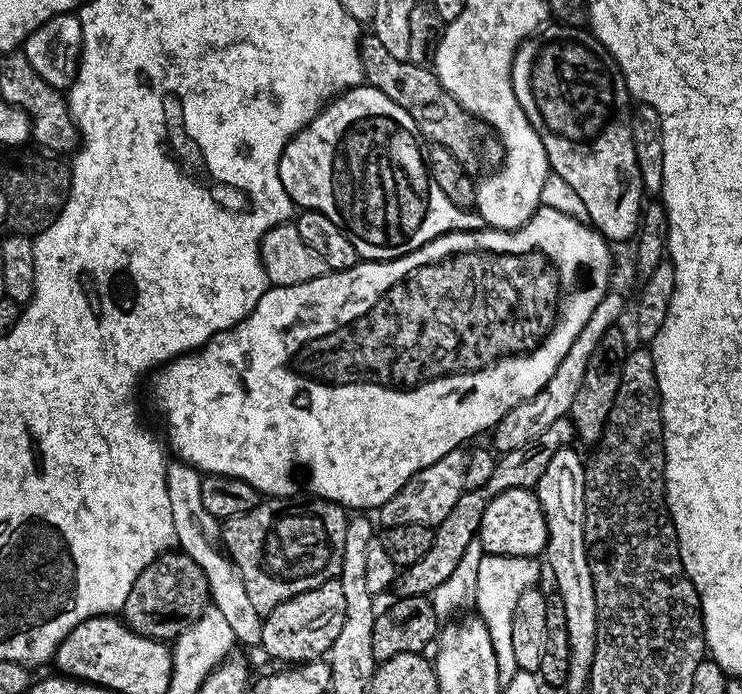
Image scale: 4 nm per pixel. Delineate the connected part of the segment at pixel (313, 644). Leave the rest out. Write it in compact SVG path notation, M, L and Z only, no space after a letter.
M339 578L322 582L322 586L314 586L314 590L306 590L278 606L269 616L263 617L262 638L259 647L264 648L268 656L276 660L288 660L292 664L299 664L310 660L319 660L332 647L334 638L338 638L338 630L342 630L342 622L346 622L346 597Z

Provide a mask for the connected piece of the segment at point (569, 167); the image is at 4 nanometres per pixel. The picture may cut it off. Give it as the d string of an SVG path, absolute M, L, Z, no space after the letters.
M553 23L539 34L528 37L514 54L512 89L521 110L542 138L549 169L562 177L578 193L578 198L586 202L586 214L592 227L609 242L631 241L641 223L640 199L645 199L646 193L638 170L638 158L634 158L633 109L628 87L606 46L602 46L591 31Z

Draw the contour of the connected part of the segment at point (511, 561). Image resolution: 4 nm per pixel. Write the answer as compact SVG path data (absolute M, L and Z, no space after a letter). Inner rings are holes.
M494 556L484 559L478 565L474 612L486 626L486 630L490 630L490 642L494 646L494 658L498 658L501 677L513 676L518 671L514 662L510 622L514 622L514 609L518 606L518 598L522 598L528 588L537 587L536 579L540 576L540 568L542 572L541 561L530 556Z

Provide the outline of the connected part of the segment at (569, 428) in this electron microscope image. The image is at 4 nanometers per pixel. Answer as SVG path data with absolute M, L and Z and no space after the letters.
M564 417L548 426L536 440L531 440L526 446L515 448L512 451L503 453L496 462L494 473L490 474L489 481L484 486L476 490L465 489L459 496L446 518L434 528L434 542L431 543L430 550L423 555L418 562L403 569L396 577L393 584L393 591L398 598L431 595L434 589L446 582L447 576L458 566L459 559L462 558L463 551L466 550L470 542L477 537L487 506L507 489L526 488L533 489L542 473L550 464L551 458L560 448L567 447L575 441L576 428L571 417Z

